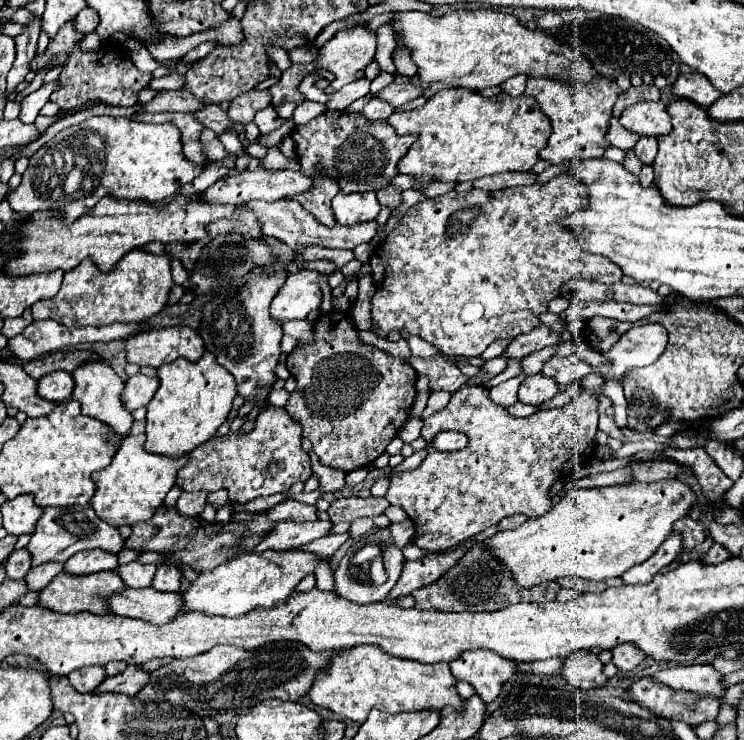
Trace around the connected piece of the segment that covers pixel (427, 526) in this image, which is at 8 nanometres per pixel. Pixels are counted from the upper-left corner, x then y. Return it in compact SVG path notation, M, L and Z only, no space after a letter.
M464 387L456 391L450 403L424 419L422 437L430 443L438 431L458 431L468 435L468 445L460 451L428 451L428 457L412 471L404 471L400 475L390 477L390 489L386 499L392 505L400 505L408 517L414 521L416 537L414 543L420 549L428 551L444 551L492 525L498 525L504 517L510 515L526 515L528 519L536 519L550 511L550 495L548 489L564 475L576 469L578 461L588 459L592 455L594 435L598 429L598 399L590 391L582 389L582 393L568 405L558 409L544 409L530 417L512 417L508 411L488 399L488 391L482 387Z

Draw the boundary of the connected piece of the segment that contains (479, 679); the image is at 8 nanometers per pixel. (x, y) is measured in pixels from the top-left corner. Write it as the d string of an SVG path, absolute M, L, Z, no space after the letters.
M466 651L450 663L452 675L468 681L478 695L490 703L498 697L502 685L514 675L516 663L492 655L492 651Z

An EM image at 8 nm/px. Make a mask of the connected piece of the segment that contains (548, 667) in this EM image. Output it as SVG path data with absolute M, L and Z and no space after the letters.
M546 659L546 661L534 661L534 663L518 663L518 671L522 673L558 673L560 667L564 665L564 659Z

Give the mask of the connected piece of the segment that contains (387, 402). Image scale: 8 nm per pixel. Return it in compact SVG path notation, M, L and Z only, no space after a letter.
M348 313L320 315L314 325L332 327L320 327L312 345L298 345L288 355L288 371L296 379L296 389L284 409L302 425L322 465L344 473L368 467L408 421L416 371L406 361L360 343Z

